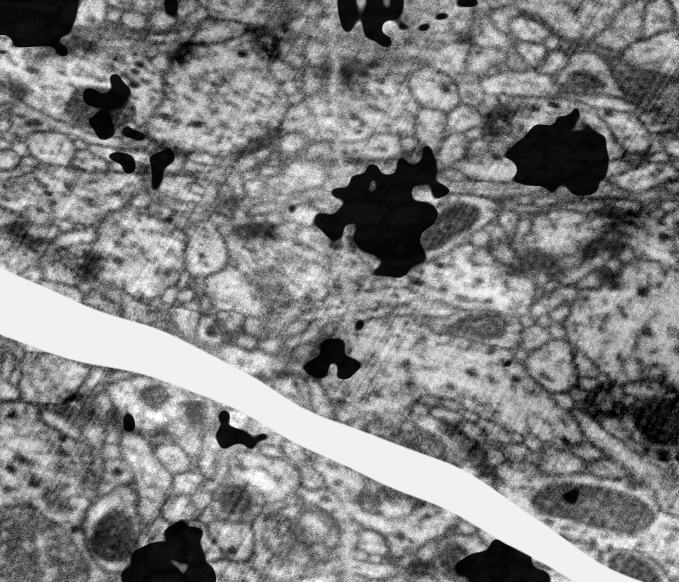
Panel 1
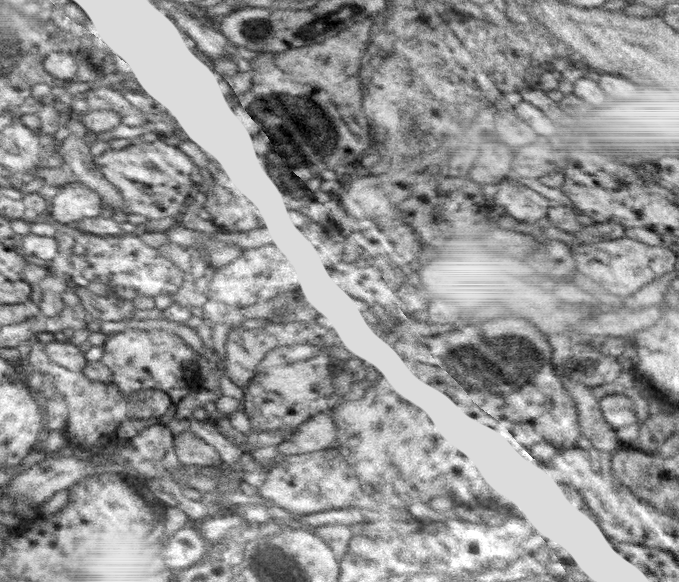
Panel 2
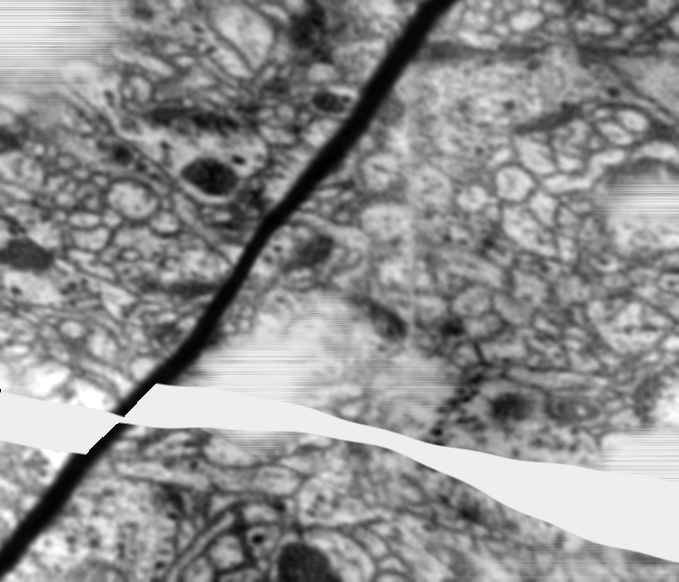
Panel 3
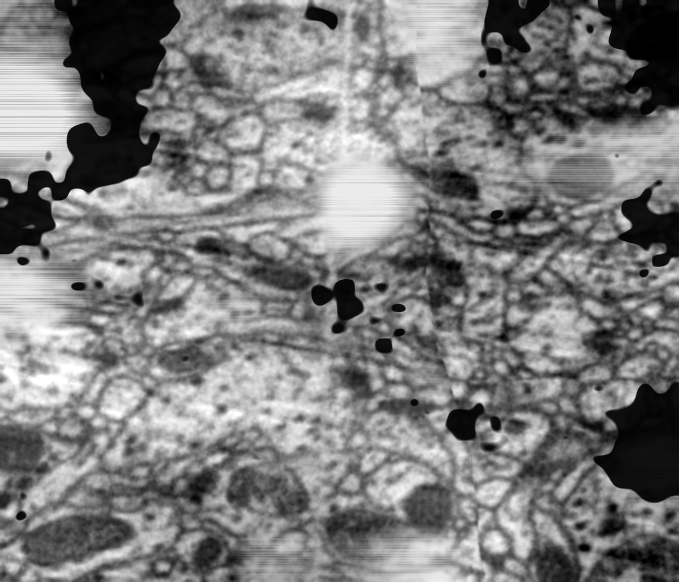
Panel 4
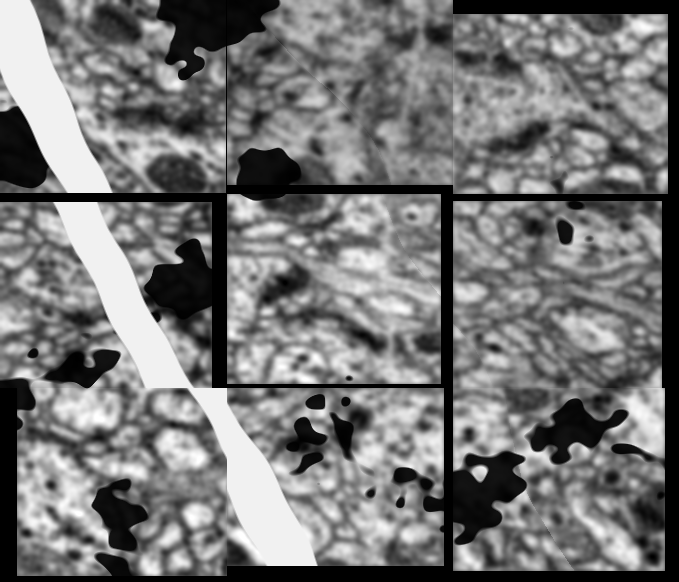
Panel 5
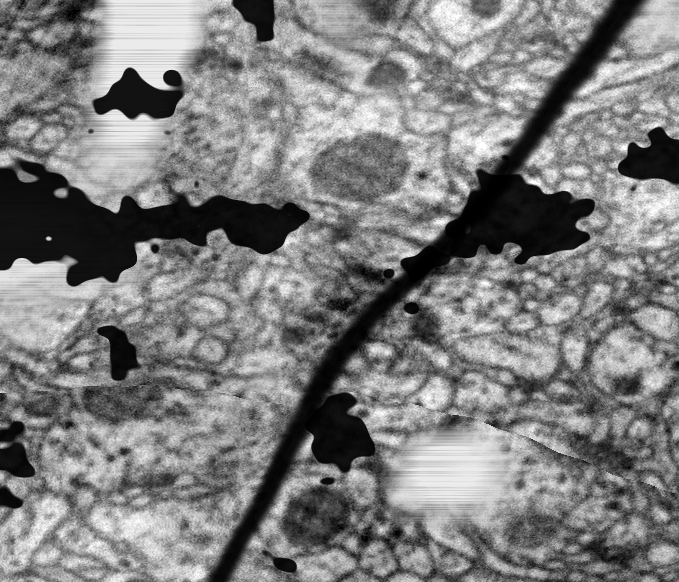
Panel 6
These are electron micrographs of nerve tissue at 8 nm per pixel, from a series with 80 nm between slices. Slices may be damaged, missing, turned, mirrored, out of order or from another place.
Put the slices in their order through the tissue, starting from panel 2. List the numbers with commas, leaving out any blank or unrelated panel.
2, 6, 3, 5, 4, 1

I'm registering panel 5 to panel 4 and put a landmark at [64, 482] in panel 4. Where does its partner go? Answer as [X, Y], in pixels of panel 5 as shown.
[606, 538]

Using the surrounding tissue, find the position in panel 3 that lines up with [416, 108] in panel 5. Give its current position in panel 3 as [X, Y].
[419, 115]

